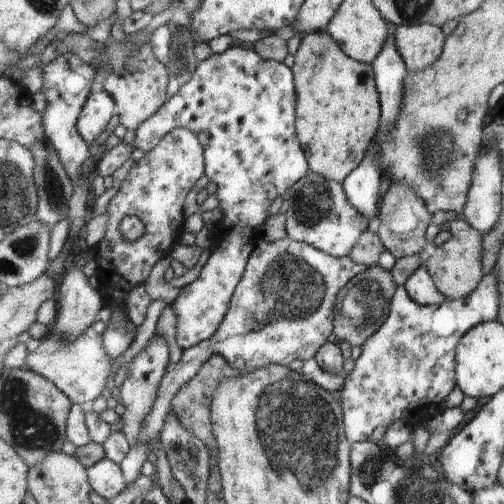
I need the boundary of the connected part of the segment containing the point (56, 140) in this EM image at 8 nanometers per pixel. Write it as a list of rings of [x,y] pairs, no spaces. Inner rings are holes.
[[[70,51],[62,53],[43,68],[43,73],[42,92],[48,100],[44,120],[46,139],[52,141],[57,152],[60,152],[62,163],[71,180],[76,184],[82,184],[84,178],[86,178],[84,168],[92,160],[92,150],[90,150],[89,143],[80,135],[79,121],[96,86],[98,69],[94,68],[93,63],[87,64],[80,56]]]

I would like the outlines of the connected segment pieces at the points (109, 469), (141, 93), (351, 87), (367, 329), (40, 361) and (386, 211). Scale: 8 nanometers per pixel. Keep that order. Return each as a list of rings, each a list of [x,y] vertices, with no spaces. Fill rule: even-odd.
[[[110,458],[89,470],[93,490],[108,501],[115,500],[129,488],[125,471]]]
[[[126,34],[126,38],[121,42],[113,40],[111,35],[106,42],[97,42],[103,48],[100,55],[94,58],[94,61],[96,60],[97,63],[98,60],[103,60],[99,68],[102,68],[106,63],[113,65],[112,75],[104,82],[104,88],[115,98],[121,124],[127,130],[138,132],[144,123],[160,113],[160,110],[169,102],[168,84],[170,84],[170,76],[166,66],[156,58],[152,44],[149,43],[138,51],[132,51],[127,46],[129,38],[134,35]]]
[[[326,31],[304,35],[295,55],[292,73],[296,88],[298,141],[307,156],[309,173],[343,185],[376,140],[382,120],[382,103],[370,64],[348,57]]]
[[[380,265],[364,268],[338,295],[333,328],[336,337],[347,341],[352,347],[362,347],[386,321],[396,288],[390,269],[386,270]]]
[[[104,317],[94,324],[80,339],[61,339],[51,335],[41,342],[39,348],[29,354],[28,368],[52,380],[75,404],[89,407],[112,386],[118,360],[110,358],[102,336]]]
[[[391,183],[388,192],[384,194],[379,204],[380,211],[377,218],[380,219],[380,229],[377,234],[384,248],[397,259],[406,257],[408,254],[418,255],[426,244],[424,232],[430,226],[430,220],[433,220],[423,198],[419,196],[415,188],[406,184]]]

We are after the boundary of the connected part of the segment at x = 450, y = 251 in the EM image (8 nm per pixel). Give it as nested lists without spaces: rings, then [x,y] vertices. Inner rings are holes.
[[[458,220],[450,222],[446,228],[452,233],[452,238],[444,242],[442,246],[433,246],[428,262],[424,263],[434,285],[446,300],[456,301],[467,299],[469,295],[483,281],[483,249],[482,234],[478,230],[471,228],[470,222]]]

